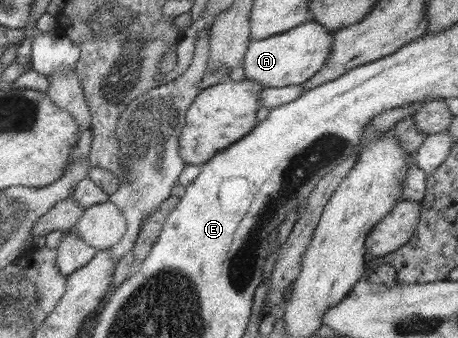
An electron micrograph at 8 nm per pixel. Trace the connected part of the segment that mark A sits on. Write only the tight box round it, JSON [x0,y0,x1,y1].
[242,21,333,88]

